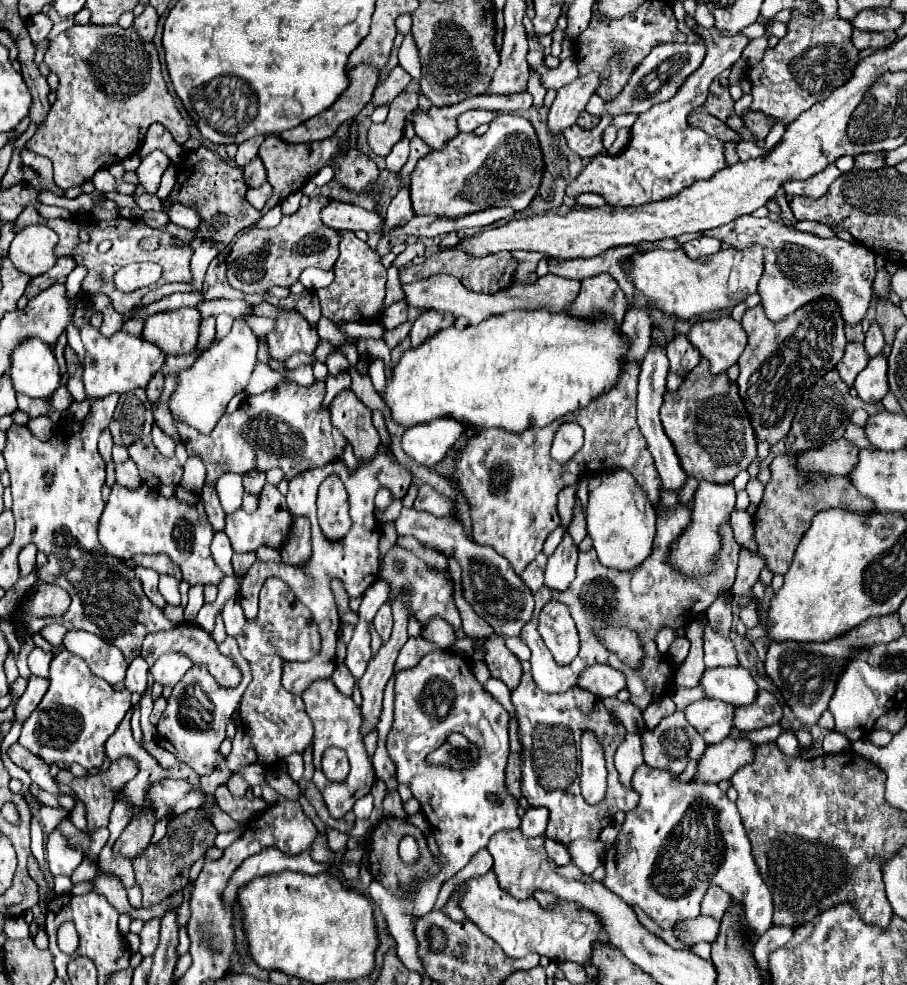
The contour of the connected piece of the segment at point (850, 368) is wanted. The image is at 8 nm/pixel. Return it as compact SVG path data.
M848 342L846 344L846 352L844 352L844 358L838 362L838 372L842 376L842 380L852 386L854 384L854 378L858 376L858 372L862 372L868 364L870 356L864 348L864 344L858 344L858 342Z

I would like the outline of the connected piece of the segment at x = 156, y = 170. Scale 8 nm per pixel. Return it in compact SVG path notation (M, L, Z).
M154 150L150 152L138 166L136 170L136 176L138 176L138 182L146 188L148 194L154 194L158 190L158 184L160 184L160 176L164 172L164 168L170 164L170 158L162 152L162 150Z

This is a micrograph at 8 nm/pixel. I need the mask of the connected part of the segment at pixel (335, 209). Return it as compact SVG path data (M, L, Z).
M332 200L320 212L322 222L334 230L364 230L364 232L380 232L382 234L382 218L376 212L368 212L354 204L344 204Z

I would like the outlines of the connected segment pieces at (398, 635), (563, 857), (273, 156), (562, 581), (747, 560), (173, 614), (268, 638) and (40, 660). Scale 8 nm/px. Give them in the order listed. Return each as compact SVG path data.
M398 594L398 598L392 600L392 612L394 612L394 628L392 628L392 636L386 644L380 646L380 650L372 656L372 660L368 662L368 668L364 672L364 676L358 680L360 684L360 692L362 692L362 734L368 734L372 728L376 728L378 724L378 716L380 716L380 710L382 710L382 692L384 692L384 686L388 682L388 678L392 676L394 672L394 662L396 662L396 656L400 652L400 648L406 644L408 640L408 634L406 634L406 626L408 626L408 614L410 614L410 606L406 602L406 596Z
M546 840L546 848L550 852L550 858L556 864L570 864L572 862L572 856L570 856L570 850L566 844L560 844L556 840Z
M346 122L332 138L326 138L326 140L318 140L318 142L306 142L306 144L286 144L282 142L276 134L270 134L266 136L266 140L262 142L262 148L260 148L260 158L262 162L266 164L266 172L268 172L268 182L274 186L274 194L270 198L270 202L266 202L266 208L262 212L268 212L270 208L274 208L276 204L280 204L286 196L290 196L292 192L298 192L306 182L308 178L312 178L320 168L324 168L330 158L334 156L334 152L340 148L342 142L346 142L346 134L348 134L348 126L350 122Z
M566 530L560 546L548 558L544 586L554 590L566 590L566 586L570 586L570 582L574 580L576 560L578 560L578 546L574 544L570 532Z
M742 548L738 572L736 572L736 582L732 584L732 594L742 596L742 594L752 592L752 586L758 582L762 568L764 568L764 560L758 554L752 554L750 550Z
M166 604L166 608L162 612L174 624L182 624L184 622L184 608L182 606L170 606L170 604Z
M268 578L266 584L262 586L260 592L260 612L256 620L248 620L244 632L236 638L240 644L240 652L242 656L248 660L250 670L252 670L252 682L248 684L242 702L240 702L240 720L244 726L244 732L250 736L250 742L258 754L258 762L264 766L278 766L284 762L286 756L298 752L304 754L304 750L312 744L312 720L306 714L304 702L300 696L294 696L290 692L286 692L280 684L282 678L282 662L299 661L304 662L316 656L320 650L320 634L318 634L318 626L312 620L310 610L304 604L298 604L298 600L294 600L294 594L286 588L286 584L278 578Z
M34 648L30 652L30 658L28 658L28 666L30 666L32 674L46 678L48 676L48 666L50 666L52 658L54 658L52 652L42 652L40 648Z

